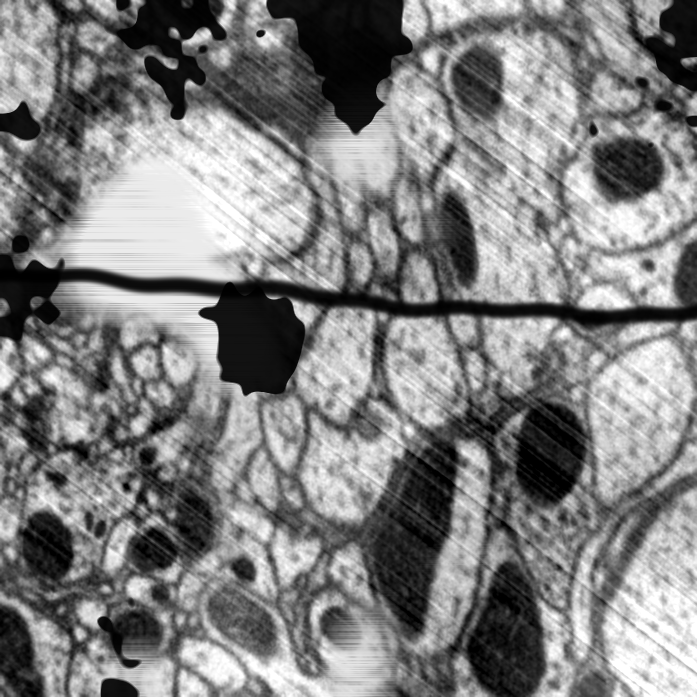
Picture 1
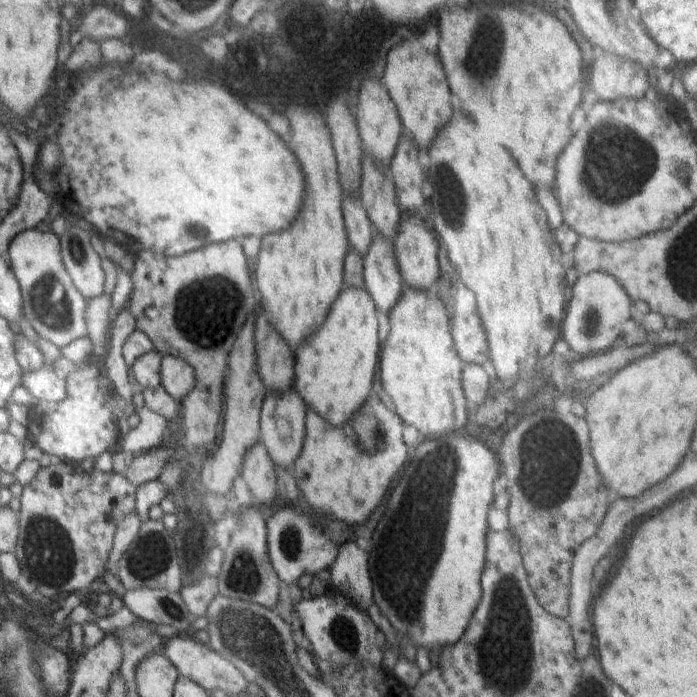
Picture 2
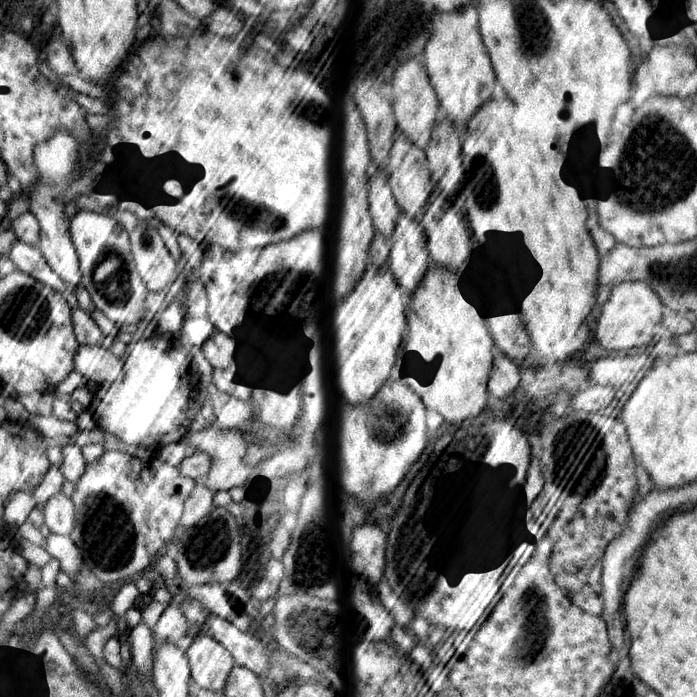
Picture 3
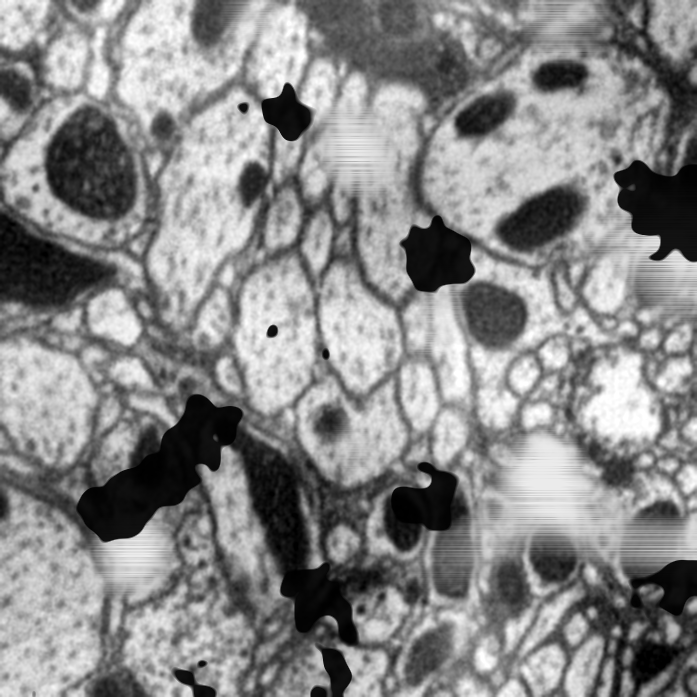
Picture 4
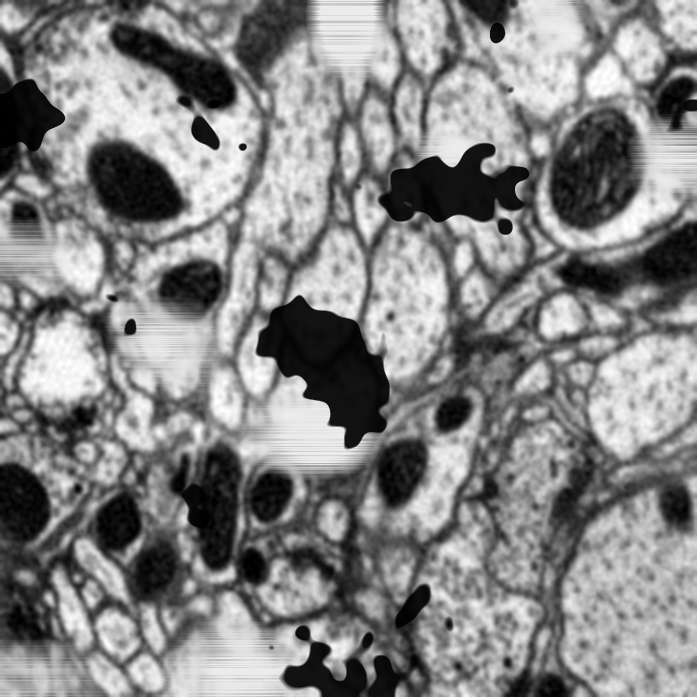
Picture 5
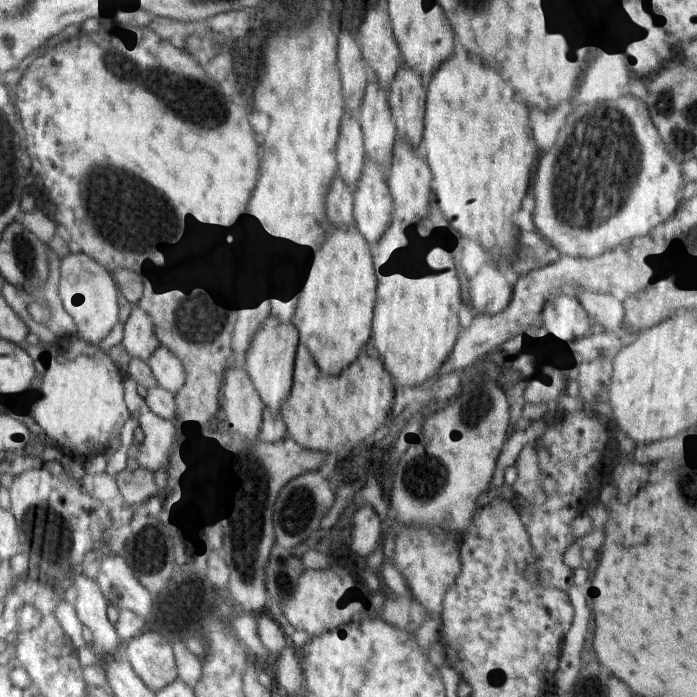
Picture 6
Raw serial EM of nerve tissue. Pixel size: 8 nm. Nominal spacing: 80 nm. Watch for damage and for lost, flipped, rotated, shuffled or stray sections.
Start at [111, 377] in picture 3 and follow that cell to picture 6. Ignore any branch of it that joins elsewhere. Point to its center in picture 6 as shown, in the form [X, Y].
[11, 369]

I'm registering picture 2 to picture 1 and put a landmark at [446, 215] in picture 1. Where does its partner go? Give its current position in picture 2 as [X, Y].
[446, 200]

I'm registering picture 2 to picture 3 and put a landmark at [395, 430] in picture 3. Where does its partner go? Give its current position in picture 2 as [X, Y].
[375, 436]

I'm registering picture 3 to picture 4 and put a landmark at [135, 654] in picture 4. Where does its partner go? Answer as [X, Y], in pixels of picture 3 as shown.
[593, 654]

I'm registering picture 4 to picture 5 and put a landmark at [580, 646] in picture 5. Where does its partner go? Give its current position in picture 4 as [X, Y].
[82, 645]

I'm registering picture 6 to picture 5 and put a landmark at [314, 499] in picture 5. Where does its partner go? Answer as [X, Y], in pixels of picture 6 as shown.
[339, 516]

